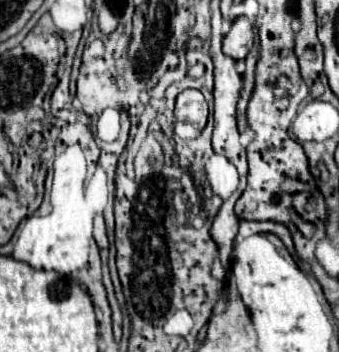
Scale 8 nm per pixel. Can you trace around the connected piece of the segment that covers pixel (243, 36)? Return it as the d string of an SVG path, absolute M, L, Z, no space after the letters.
M241 16L233 22L229 34L223 38L223 52L233 60L243 60L253 48L253 40L255 40L253 22Z

